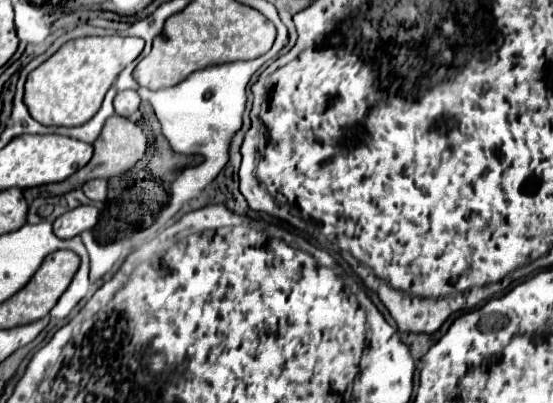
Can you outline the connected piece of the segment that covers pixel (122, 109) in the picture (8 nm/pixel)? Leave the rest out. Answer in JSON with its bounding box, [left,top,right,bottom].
[115,91,141,117]

